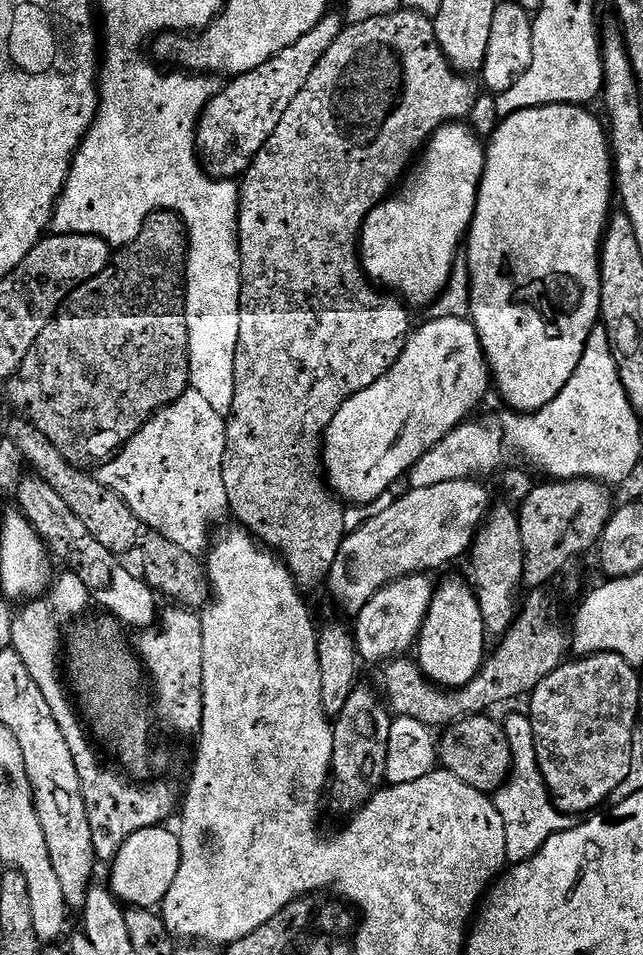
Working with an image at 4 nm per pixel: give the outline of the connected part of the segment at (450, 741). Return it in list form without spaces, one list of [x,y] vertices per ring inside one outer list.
[[[488,714],[465,716],[463,720],[447,725],[442,732],[444,737],[441,735],[438,740],[438,760],[443,771],[462,778],[466,786],[492,794],[502,787],[512,771],[512,755],[503,723],[490,717]]]

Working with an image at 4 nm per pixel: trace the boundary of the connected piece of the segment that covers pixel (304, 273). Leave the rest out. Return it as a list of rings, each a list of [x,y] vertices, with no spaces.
[[[401,10],[394,14],[386,14],[382,18],[370,18],[370,22],[358,22],[357,24],[348,24],[342,34],[338,34],[338,38],[334,38],[334,46],[330,46],[330,50],[326,50],[326,54],[322,54],[322,62],[318,62],[318,66],[314,66],[314,74],[310,74],[310,78],[306,78],[306,86],[302,86],[302,91],[298,93],[298,98],[294,98],[294,102],[290,102],[290,110],[286,110],[286,114],[282,114],[282,122],[278,122],[278,127],[274,129],[274,134],[270,134],[270,138],[266,142],[266,146],[262,146],[262,150],[252,160],[251,166],[242,177],[240,184],[240,223],[238,225],[238,249],[240,252],[240,321],[238,322],[238,346],[236,353],[232,356],[232,411],[226,417],[228,426],[228,433],[226,434],[226,454],[222,462],[222,482],[226,482],[226,498],[228,499],[228,506],[231,515],[236,515],[236,520],[241,529],[247,530],[269,550],[275,550],[280,559],[283,560],[284,565],[292,572],[292,576],[301,589],[307,590],[312,588],[316,583],[327,581],[328,572],[332,569],[334,558],[338,558],[338,550],[342,546],[346,529],[344,526],[344,510],[345,505],[334,495],[331,488],[328,487],[326,473],[322,463],[322,449],[324,447],[324,431],[330,426],[330,422],[334,418],[334,414],[342,407],[348,399],[354,394],[358,394],[362,390],[366,390],[370,386],[374,386],[374,382],[378,382],[378,378],[382,378],[382,374],[386,374],[394,366],[394,362],[402,354],[404,344],[408,341],[410,335],[410,327],[408,328],[408,312],[409,309],[395,295],[383,294],[380,296],[381,289],[374,286],[373,281],[369,280],[364,275],[364,265],[360,263],[360,253],[358,245],[360,242],[360,229],[364,227],[364,220],[371,214],[372,209],[376,205],[381,204],[384,199],[401,183],[402,177],[409,171],[410,165],[419,157],[423,147],[428,143],[428,140],[433,136],[441,126],[444,124],[451,124],[453,122],[464,122],[472,115],[472,107],[476,104],[476,97],[478,89],[476,89],[475,79],[469,78],[467,75],[461,74],[448,63],[448,59],[444,57],[444,52],[440,48],[439,42],[436,41],[436,26],[429,17],[422,12],[413,12],[411,10]]]

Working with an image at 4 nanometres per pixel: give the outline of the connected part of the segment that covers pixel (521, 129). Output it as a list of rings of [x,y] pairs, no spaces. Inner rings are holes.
[[[547,104],[518,110],[501,119],[486,144],[484,177],[476,199],[476,213],[472,219],[472,227],[469,228],[466,237],[466,255],[470,270],[470,319],[472,325],[476,327],[480,344],[484,347],[484,358],[488,361],[488,371],[494,381],[495,391],[496,388],[500,391],[500,396],[509,404],[507,405],[509,409],[517,408],[517,413],[520,414],[536,412],[558,396],[566,386],[566,382],[570,382],[574,370],[578,370],[578,362],[586,350],[586,342],[601,323],[600,245],[608,228],[610,213],[614,208],[614,169],[609,133],[601,117],[599,120],[594,113],[588,111],[592,110],[578,104]]]

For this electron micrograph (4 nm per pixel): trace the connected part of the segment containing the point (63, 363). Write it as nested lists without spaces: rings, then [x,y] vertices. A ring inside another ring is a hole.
[[[152,212],[148,219],[144,221],[142,230],[138,238],[134,238],[130,244],[125,244],[109,259],[108,265],[94,278],[77,284],[76,289],[65,298],[64,303],[56,311],[56,317],[38,334],[34,346],[26,354],[22,366],[17,370],[15,376],[7,381],[8,400],[17,408],[17,413],[23,414],[58,450],[65,454],[74,455],[74,463],[77,468],[85,470],[93,466],[99,466],[112,459],[121,448],[127,444],[138,430],[148,420],[152,419],[160,409],[165,408],[167,404],[173,404],[178,397],[189,391],[192,379],[190,378],[190,358],[188,357],[188,323],[186,322],[186,261],[188,259],[188,250],[190,247],[190,235],[187,228],[184,227],[183,220],[175,212]]]

